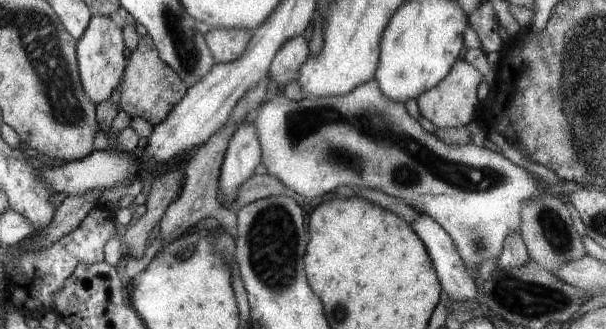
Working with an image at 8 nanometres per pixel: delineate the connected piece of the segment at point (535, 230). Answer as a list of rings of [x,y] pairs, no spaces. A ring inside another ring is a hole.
[[[543,193],[532,201],[528,201],[522,206],[521,212],[521,236],[527,247],[531,259],[536,260],[545,270],[557,271],[564,263],[582,259],[587,255],[585,244],[581,241],[582,236],[577,233],[571,214],[567,206],[559,198]]]

